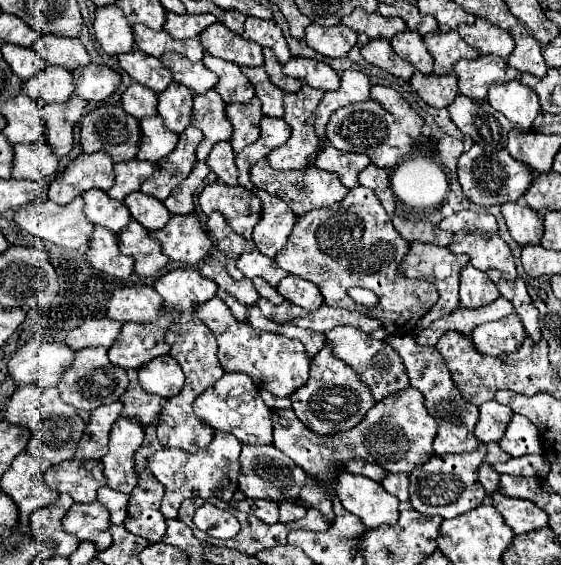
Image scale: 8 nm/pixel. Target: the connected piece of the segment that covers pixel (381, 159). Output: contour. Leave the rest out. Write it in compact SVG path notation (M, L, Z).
M373 85L370 91L376 91L376 87L384 87L386 107L384 103L374 101L369 95L369 98L362 103L354 103L334 111L334 115L326 125L326 139L336 149L366 153L370 161L378 167L394 167L406 157L414 141L420 137L422 127L414 135L414 123L420 123L422 117L392 87Z

